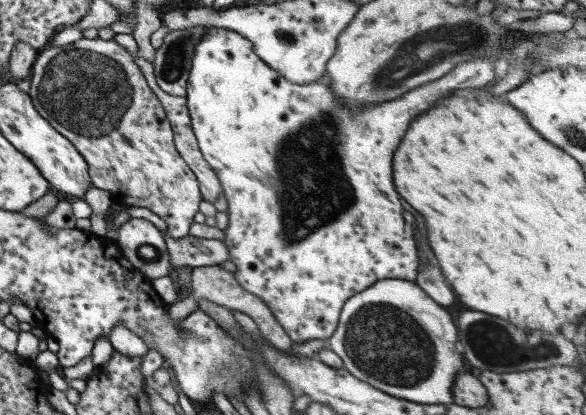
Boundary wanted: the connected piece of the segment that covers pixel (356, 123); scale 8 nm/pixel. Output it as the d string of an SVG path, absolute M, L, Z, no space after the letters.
M209 27L203 33L203 36L200 36L200 39L195 43L191 57L190 69L186 80L186 107L189 114L189 119L191 119L191 131L193 131L194 138L196 139L198 150L200 151L202 158L207 161L210 169L215 173L215 177L220 184L222 194L227 201L228 225L224 229L225 235L222 241L225 243L225 248L227 248L227 254L229 254L228 260L231 261L237 268L237 271L233 273L233 276L235 277L235 280L246 291L249 291L251 294L257 296L258 299L261 299L269 307L269 310L272 312L273 318L286 330L288 337L294 343L300 343L311 339L327 340L337 326L338 316L345 300L347 300L350 296L357 294L357 292L361 292L364 288L371 286L371 284L373 284L376 280L401 279L414 282L417 276L419 263L417 259L417 250L415 248L412 226L411 224L406 223L403 217L401 217L401 213L404 211L404 209L403 207L401 207L399 198L397 198L397 192L393 190L393 182L391 182L391 152L393 152L393 148L397 146L397 142L401 140L401 136L403 136L403 132L405 132L407 124L411 122L411 118L413 118L415 114L421 114L421 112L425 112L427 108L431 108L435 100L439 100L439 98L445 98L445 96L449 96L449 92L455 92L459 89L476 89L485 87L485 84L487 84L487 82L489 82L489 80L492 80L493 78L493 62L496 60L497 58L494 58L492 54L479 54L479 56L470 58L470 60L466 60L465 62L459 61L459 63L455 64L449 72L446 72L447 76L441 76L441 78L438 78L437 80L427 81L425 83L425 86L419 86L419 88L415 88L415 90L411 90L411 92L405 92L405 94L403 94L403 96L399 96L399 98L393 98L393 100L387 100L387 102L379 102L379 104L363 105L362 107L353 108L349 105L344 105L341 101L338 102L338 98L334 95L334 92L327 85L321 85L321 83L316 83L315 81L307 84L295 84L289 82L286 78L283 78L276 70L273 70L270 66L267 66L267 64L265 64L254 53L252 42L250 40L247 40L238 32L229 29Z

